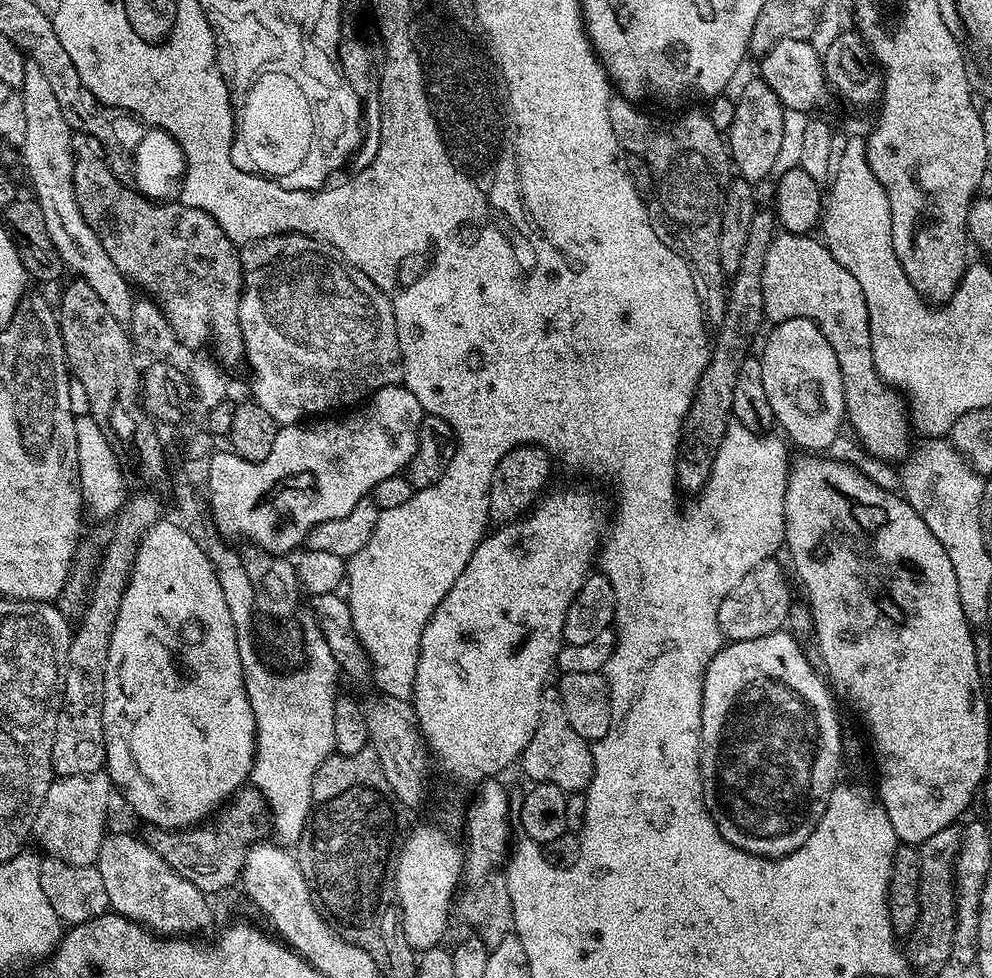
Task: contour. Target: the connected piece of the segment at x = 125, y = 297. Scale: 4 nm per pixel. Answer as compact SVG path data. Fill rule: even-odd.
M26 58L23 86L21 88L25 107L25 141L20 145L22 160L32 184L34 199L42 207L42 214L49 231L50 240L58 250L65 267L85 280L103 301L109 312L121 323L132 319L135 297L132 296L131 283L118 266L110 259L110 254L102 247L102 242L86 222L85 216L74 197L73 170L75 151L72 146L73 132L59 109L58 98L51 91L42 70L33 59Z

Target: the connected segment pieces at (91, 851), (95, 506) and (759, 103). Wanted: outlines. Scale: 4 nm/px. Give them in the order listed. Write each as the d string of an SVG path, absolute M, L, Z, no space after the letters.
M107 771L91 772L89 775L70 775L53 779L46 792L46 799L34 820L32 836L52 856L66 862L71 867L89 867L95 865L101 852L101 844L106 835L106 816L110 806L110 798L114 796L114 785Z
M73 378L69 379L68 389L70 410L76 417L76 437L80 443L80 493L84 495L84 504L92 507L92 512L96 516L115 517L123 508L126 499L126 491L124 492L126 476L121 469L121 462L101 427L89 415L89 395L83 390L82 384Z
M759 78L748 80L740 97L735 97L734 118L726 131L726 143L730 153L731 163L741 177L749 182L764 180L773 175L778 162L778 149L782 146L784 133L785 106L782 101L766 86L766 82Z

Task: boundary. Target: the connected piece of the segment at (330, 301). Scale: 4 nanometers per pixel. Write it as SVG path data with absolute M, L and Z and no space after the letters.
M283 232L281 236L267 236L261 240L251 241L245 248L248 249L240 252L242 291L238 306L238 322L244 335L244 360L252 367L252 372L256 375L256 381L252 384L251 399L258 406L262 406L262 410L266 410L270 418L274 418L277 426L298 424L305 418L312 418L317 414L328 414L333 410L344 410L349 406L359 405L387 384L399 384L403 381L404 360L400 357L400 343L392 301L389 300L386 292L374 286L370 278L366 278L366 274L362 274L360 268L346 262L346 258L342 258L342 254L338 254L338 250L334 250L329 244L324 244L321 240L315 240L309 236L300 236L297 232Z

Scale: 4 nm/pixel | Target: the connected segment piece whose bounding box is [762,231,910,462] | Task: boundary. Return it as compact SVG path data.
M781 231L773 236L762 266L764 314L769 321L806 318L822 330L830 350L838 358L844 383L844 415L851 435L861 449L876 460L903 461L910 452L910 417L897 389L884 383L871 357L868 307L862 286L854 274L830 254L830 250L812 234Z

